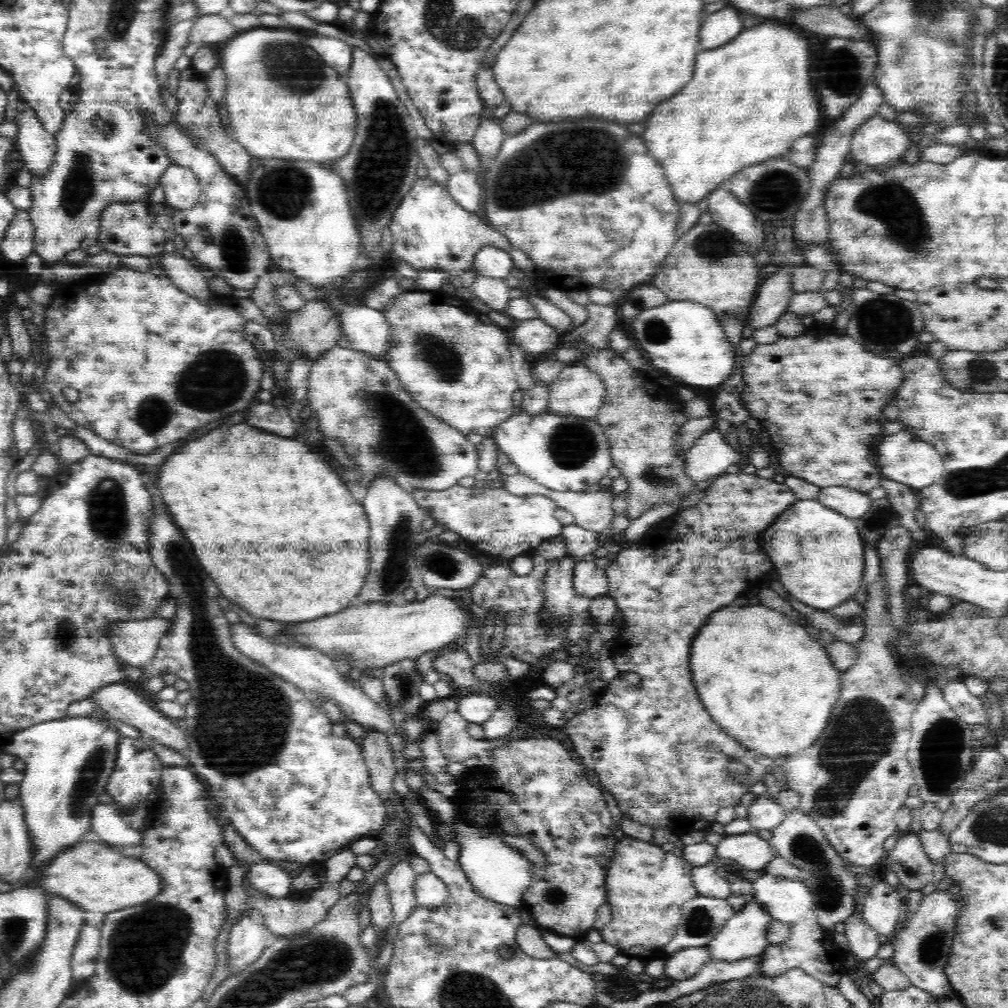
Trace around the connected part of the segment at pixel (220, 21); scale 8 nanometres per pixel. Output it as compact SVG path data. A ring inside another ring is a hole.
M221 14L199 15L194 19L189 42L214 45L226 41L237 33L230 21Z

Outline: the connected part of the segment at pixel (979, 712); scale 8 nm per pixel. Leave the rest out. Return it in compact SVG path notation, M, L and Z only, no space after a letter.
M948 681L942 691L952 710L965 723L986 725L988 715L982 697L974 696L964 682Z

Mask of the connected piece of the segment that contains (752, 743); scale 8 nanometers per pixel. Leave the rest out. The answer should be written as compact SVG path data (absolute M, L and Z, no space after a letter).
M732 603L712 611L705 620L704 626L698 629L691 644L689 659L692 680L702 704L714 719L714 722L717 722L729 736L732 736L748 750L756 751L773 759L778 756L789 756L799 750L808 748L808 746L812 746L818 740L818 736L824 732L824 728L828 724L828 718L832 716L833 706L840 696L841 673L834 668L831 659L827 655L825 644L822 643L822 646L820 646L814 638L810 638L810 634L814 634L813 629L808 630L810 633L806 632L806 628L810 626L807 621L796 610L792 610L790 614L785 614L770 610L770 608L764 608L764 606L752 606L750 608L750 606L736 606L736 604Z

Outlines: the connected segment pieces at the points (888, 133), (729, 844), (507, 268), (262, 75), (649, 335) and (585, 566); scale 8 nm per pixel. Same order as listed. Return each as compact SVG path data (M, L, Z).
M873 115L852 135L850 154L854 162L868 166L893 165L910 145L910 137L899 124Z
M757 832L725 834L717 844L716 856L734 860L744 868L758 870L764 868L778 854L770 841L761 838Z
M482 246L474 256L472 270L475 271L477 276L506 278L506 276L510 276L513 268L515 268L515 265L509 252L493 246Z
M259 26L256 30L241 32L239 36L227 42L219 65L224 70L226 76L226 92L224 96L226 104L224 106L225 110L229 113L231 127L234 129L234 139L248 150L252 156L324 163L338 159L350 150L350 146L354 142L354 134L356 134L357 113L355 112L354 103L350 99L346 77L339 76L330 65L324 64L322 57L312 50L308 44L309 42L304 40L302 35L300 36L300 34L292 32L292 30L268 30L268 27L264 26Z
M689 300L670 301L656 308L646 308L632 321L632 332L636 338L634 346L640 346L640 353L647 357L648 362L656 369L665 371L668 380L683 381L692 387L713 387L721 385L730 378L734 368L740 361L734 343L726 337L724 327L712 309L698 302Z
M577 561L573 575L574 589L576 590L578 596L594 599L608 595L609 580L607 579L605 570L598 568L594 561Z

